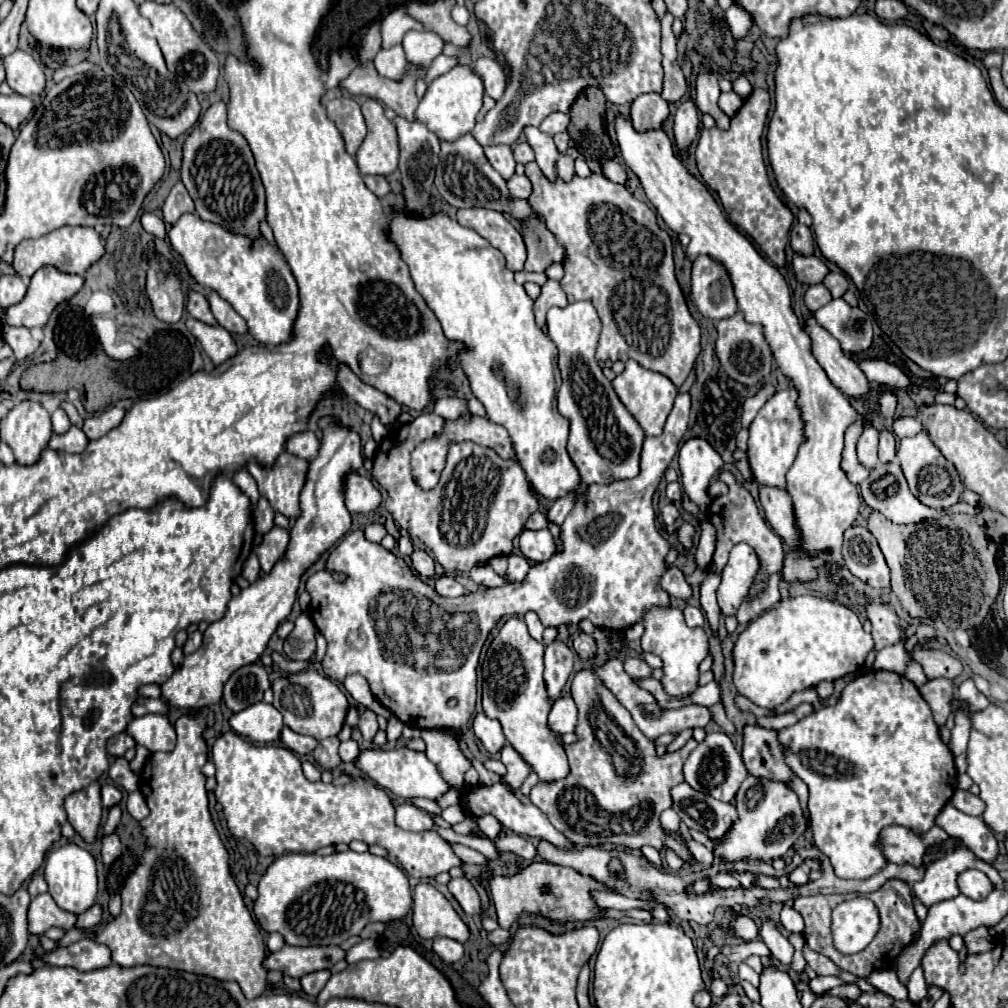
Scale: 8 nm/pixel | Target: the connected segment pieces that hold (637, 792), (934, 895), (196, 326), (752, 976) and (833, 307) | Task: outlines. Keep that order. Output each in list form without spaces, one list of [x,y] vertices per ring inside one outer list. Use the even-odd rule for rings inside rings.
[[[574,677],[572,697],[580,711],[580,723],[576,727],[580,741],[566,745],[572,771],[566,779],[538,783],[530,793],[530,801],[548,815],[558,831],[580,847],[616,845],[640,851],[644,845],[652,845],[656,849],[674,849],[684,861],[690,861],[686,845],[680,839],[666,837],[658,817],[664,809],[672,807],[670,787],[684,781],[682,767],[688,753],[696,747],[696,740],[692,738],[680,751],[658,759],[654,741],[636,729],[630,713],[596,677]],[[632,809],[634,817],[616,817],[616,813],[628,813]]]
[[[958,847],[956,851],[952,851],[952,853],[944,855],[942,859],[934,861],[926,869],[926,877],[912,885],[914,899],[924,903],[926,907],[932,907],[934,903],[958,897],[960,889],[956,885],[956,877],[964,869],[970,869],[970,867],[976,867],[976,869],[984,871],[994,885],[1002,883],[1002,877],[1000,877],[999,872],[992,865],[980,861],[976,855],[970,853],[970,849]]]
[[[192,317],[186,321],[186,327],[200,341],[202,349],[206,351],[206,355],[212,359],[214,365],[220,365],[236,355],[238,351],[236,343],[232,341],[230,333],[224,327],[212,327]]]
[[[740,963],[738,977],[740,977],[740,979],[744,979],[744,981],[750,981],[754,987],[758,987],[758,983],[760,983],[760,975],[758,975],[754,969],[750,969],[748,965],[744,965],[744,963]]]
[[[832,299],[814,313],[820,327],[840,341],[844,353],[860,353],[872,345],[872,317],[850,307],[844,299]]]

